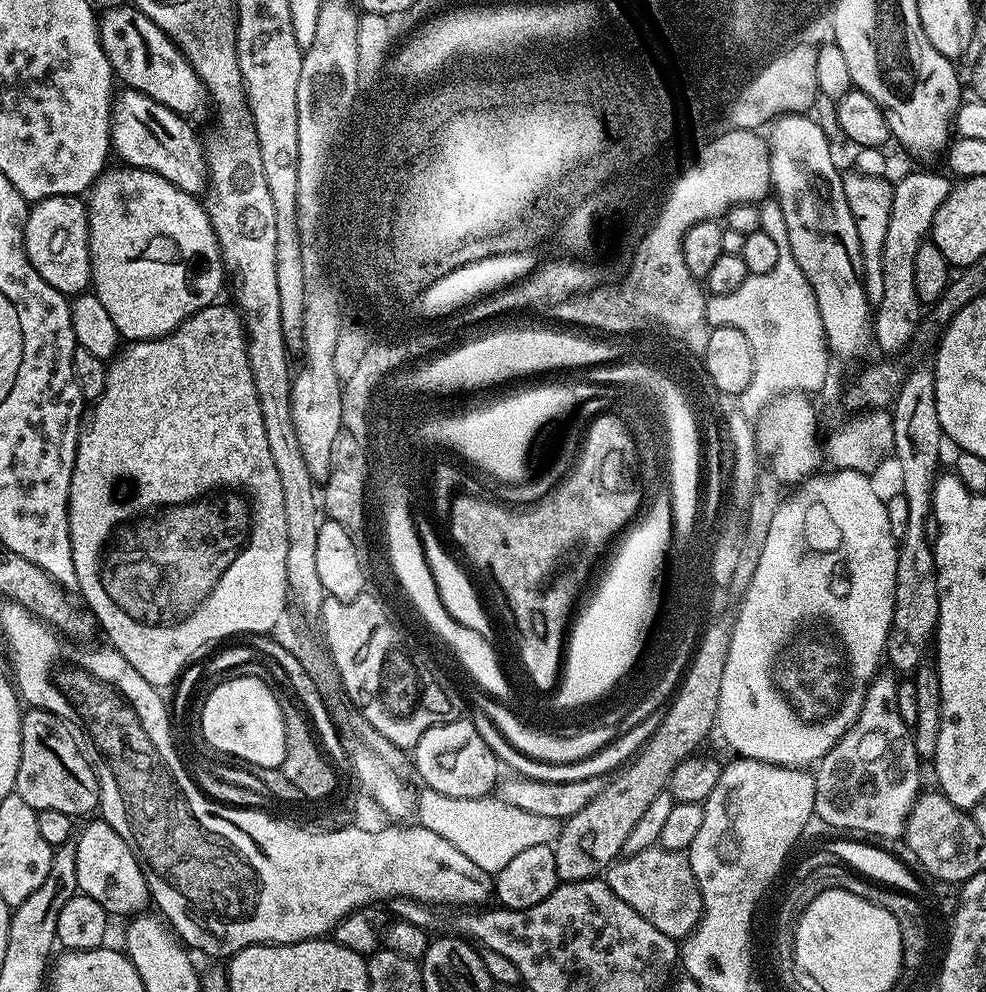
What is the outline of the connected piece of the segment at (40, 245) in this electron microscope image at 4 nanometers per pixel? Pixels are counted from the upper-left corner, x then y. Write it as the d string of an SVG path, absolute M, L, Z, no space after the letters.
M51 196L35 201L24 223L24 249L34 270L38 270L54 290L69 298L85 291L92 279L85 201L80 196Z

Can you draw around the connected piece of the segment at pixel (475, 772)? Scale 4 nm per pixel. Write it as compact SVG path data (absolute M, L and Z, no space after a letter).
M449 718L445 724L434 726L418 738L414 749L416 772L429 788L438 790L450 798L478 798L487 796L496 784L496 775L502 772L502 765L496 756L482 742L482 734L474 730L471 719Z

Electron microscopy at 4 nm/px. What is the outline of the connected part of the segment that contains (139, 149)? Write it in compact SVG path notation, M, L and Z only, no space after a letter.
M125 87L124 93L111 101L111 147L125 165L145 168L166 178L176 188L193 194L206 184L206 165L202 140L192 133L189 121L178 112L154 102L146 94Z

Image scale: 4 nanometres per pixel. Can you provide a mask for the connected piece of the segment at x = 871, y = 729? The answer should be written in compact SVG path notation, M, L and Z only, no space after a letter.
M883 670L877 671L872 680L868 683L868 689L864 695L864 701L862 702L862 710L858 714L855 722L850 729L844 733L844 735L837 741L837 743L828 751L823 758L817 763L814 775L815 775L815 810L814 814L818 820L822 820L826 825L834 828L840 828L842 830L852 830L854 834L862 834L858 832L865 832L863 834L868 838L876 838L872 836L885 836L886 839L892 840L895 838L903 837L904 835L904 823L908 818L908 811L912 807L913 801L920 795L922 791L922 777L920 774L920 761L921 758L916 753L916 747L912 741L912 733L909 725L902 722L902 714L898 714L898 692L896 686L898 683L897 677L893 675L891 671L883 672Z

